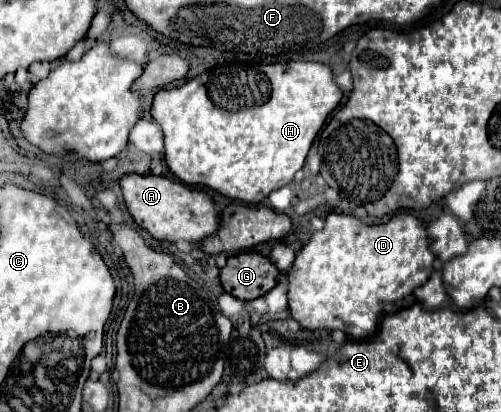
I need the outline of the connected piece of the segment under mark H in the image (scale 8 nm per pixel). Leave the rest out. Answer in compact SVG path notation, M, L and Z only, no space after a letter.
M287 62L231 66L203 72L183 86L159 90L153 98L151 116L165 136L165 162L181 182L189 186L207 186L245 204L259 204L273 190L293 180L317 132L341 102L341 96L343 92L333 82L333 72L327 64Z

